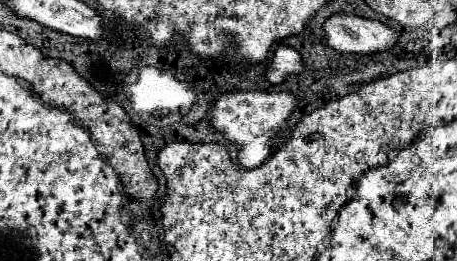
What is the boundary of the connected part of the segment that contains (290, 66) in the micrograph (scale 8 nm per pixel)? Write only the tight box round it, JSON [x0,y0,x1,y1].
[263,44,303,84]

